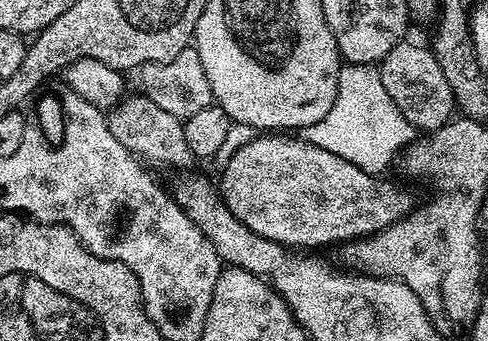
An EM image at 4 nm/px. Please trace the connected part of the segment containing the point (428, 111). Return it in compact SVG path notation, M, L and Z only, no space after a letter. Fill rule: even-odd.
M402 40L395 44L385 58L381 59L381 83L383 88L387 88L387 96L395 100L395 104L403 112L405 119L412 124L414 131L432 132L440 126L446 126L454 117L453 93L443 76L443 68L439 68L435 60L432 49L428 45L416 46L409 41Z

